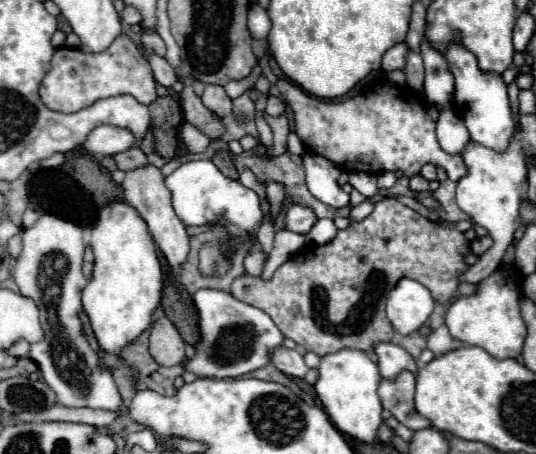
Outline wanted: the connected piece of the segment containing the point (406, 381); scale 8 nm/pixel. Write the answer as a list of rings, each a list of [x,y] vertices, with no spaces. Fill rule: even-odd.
[[[401,373],[401,377],[397,377],[397,381],[393,381],[393,383],[381,381],[381,385],[379,385],[379,397],[381,397],[383,409],[391,411],[391,415],[399,423],[407,425],[413,431],[431,427],[429,421],[415,411],[413,393],[415,393],[415,375],[411,375],[411,373]]]

